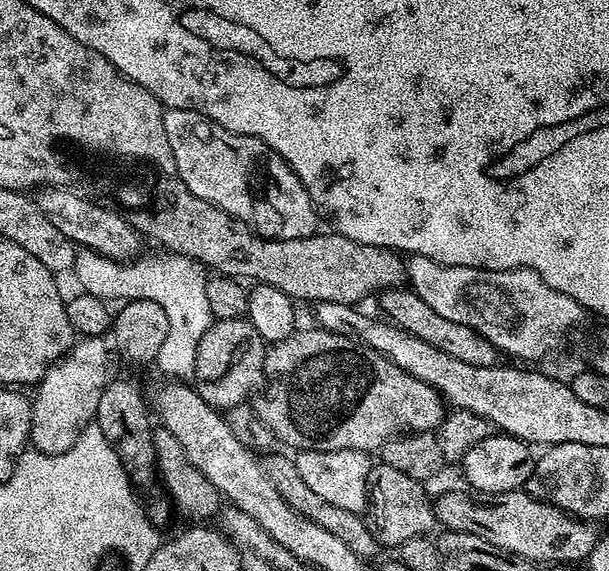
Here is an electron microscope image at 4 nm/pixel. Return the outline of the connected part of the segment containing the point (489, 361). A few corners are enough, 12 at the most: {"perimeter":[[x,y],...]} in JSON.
{"perimeter":[[408,287],[380,294],[392,324],[475,367],[499,354],[469,327],[431,311]]}

